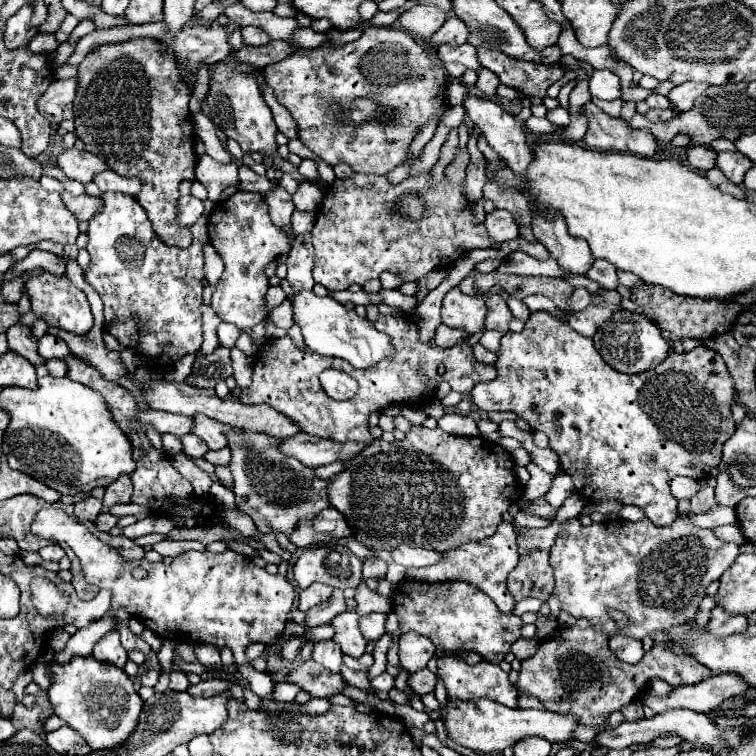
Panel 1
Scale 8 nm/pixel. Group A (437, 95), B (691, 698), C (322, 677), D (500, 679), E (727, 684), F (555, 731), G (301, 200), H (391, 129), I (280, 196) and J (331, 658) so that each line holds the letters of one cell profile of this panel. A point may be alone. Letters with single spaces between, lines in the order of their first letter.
A H
B E
C
D
F
G
I
J

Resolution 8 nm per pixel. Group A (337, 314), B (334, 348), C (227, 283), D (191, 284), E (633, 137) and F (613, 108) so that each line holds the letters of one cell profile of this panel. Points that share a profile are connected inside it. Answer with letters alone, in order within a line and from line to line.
A B
C
D
E
F

